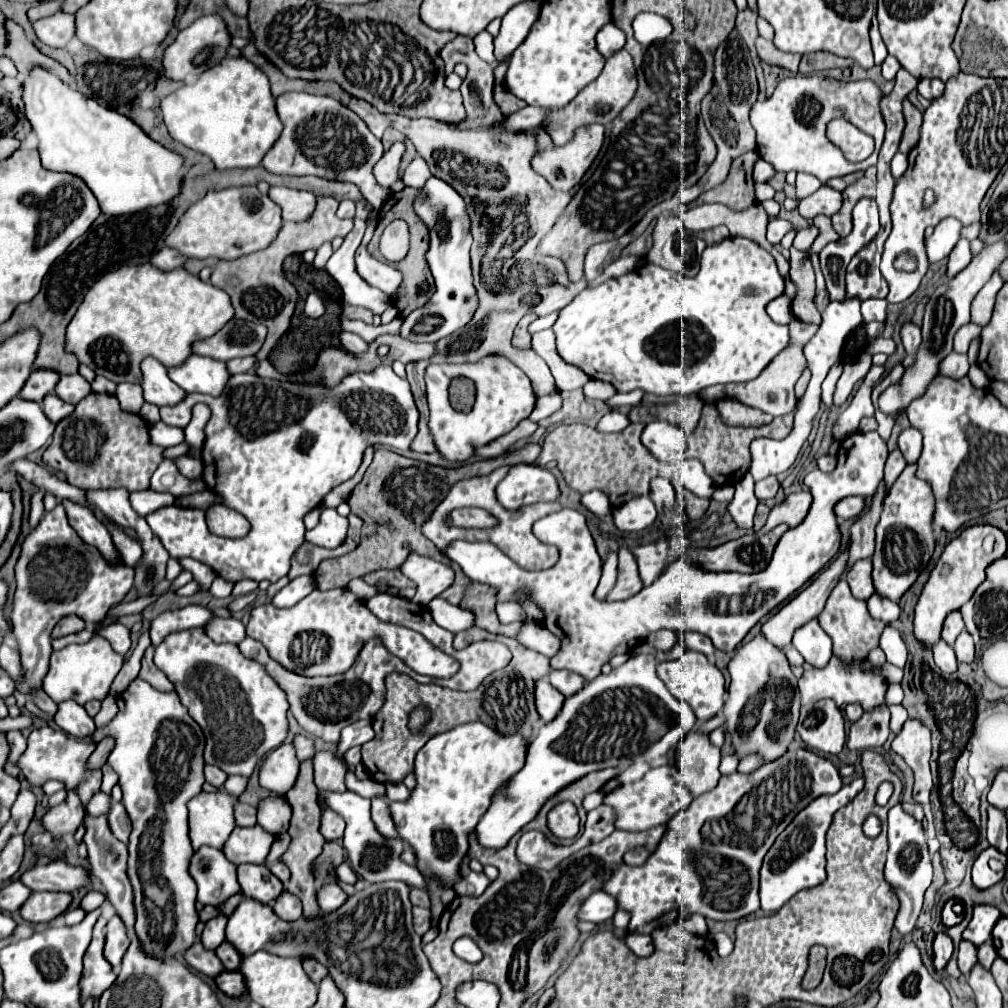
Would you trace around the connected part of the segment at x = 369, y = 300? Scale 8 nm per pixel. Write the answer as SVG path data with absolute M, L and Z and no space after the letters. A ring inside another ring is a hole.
M341 201L339 211L337 211L337 217L339 217L339 219L353 219L355 227L353 227L353 231L345 237L341 249L331 255L331 259L327 261L325 269L327 269L327 273L339 283L339 287L341 287L341 291L343 291L345 303L349 303L349 305L359 305L359 307L369 309L373 315L381 315L381 313L391 305L391 299L389 299L385 293L381 293L379 289L375 289L375 287L371 287L369 283L365 283L365 279L363 279L363 277L357 273L357 269L355 269L355 251L357 251L357 247L359 247L359 243L361 243L361 239L363 239L365 221L355 215L355 203L353 203L353 201Z

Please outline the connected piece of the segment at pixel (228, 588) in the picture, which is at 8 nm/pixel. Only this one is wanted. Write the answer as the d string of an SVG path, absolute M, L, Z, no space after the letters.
M217 575L212 582L209 591L216 598L226 598L231 595L234 584Z

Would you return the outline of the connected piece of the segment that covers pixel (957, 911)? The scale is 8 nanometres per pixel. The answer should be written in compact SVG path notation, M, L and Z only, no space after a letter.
M953 897L949 899L945 905L943 905L943 911L941 911L941 919L943 919L943 925L947 929L959 925L963 921L963 913L965 913L965 905L961 899Z

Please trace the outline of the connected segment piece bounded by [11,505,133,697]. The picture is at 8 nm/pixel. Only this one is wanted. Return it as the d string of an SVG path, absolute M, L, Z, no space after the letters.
M63 505L45 513L41 523L27 535L21 547L21 557L15 565L17 589L13 595L13 633L17 637L17 651L21 657L23 677L17 689L31 697L31 691L43 689L41 679L49 669L51 657L51 629L63 615L77 615L87 623L95 623L117 605L133 585L133 569L107 567L97 551L85 545L69 525Z

